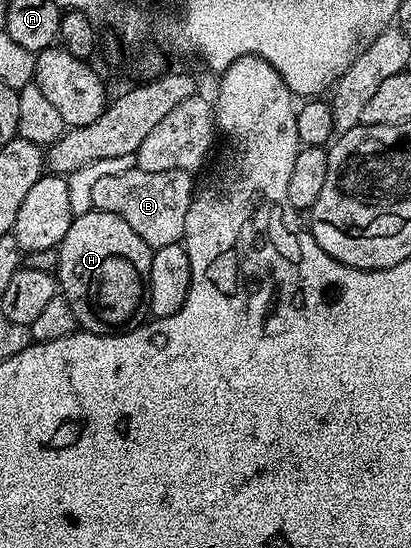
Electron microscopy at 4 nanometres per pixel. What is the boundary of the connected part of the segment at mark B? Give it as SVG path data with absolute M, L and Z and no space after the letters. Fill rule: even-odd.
M131 167L119 174L107 174L91 186L91 202L98 212L115 214L147 242L154 250L163 246L182 243L187 222L187 210L193 201L194 177L183 170L163 170L148 172L139 167Z

